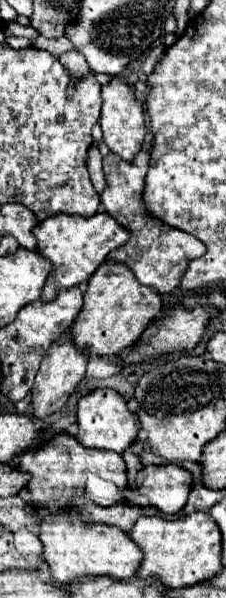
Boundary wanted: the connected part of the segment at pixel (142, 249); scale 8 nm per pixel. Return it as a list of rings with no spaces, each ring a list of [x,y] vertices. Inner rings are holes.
[[[139,152],[137,160],[133,160],[133,162],[123,162],[119,156],[103,158],[103,172],[105,172],[107,188],[101,192],[101,204],[105,206],[105,212],[109,216],[113,216],[125,230],[131,232],[129,242],[125,246],[117,248],[115,252],[111,252],[107,256],[107,260],[125,264],[127,268],[133,270],[139,284],[151,286],[159,294],[167,294],[179,286],[179,280],[187,268],[187,262],[205,254],[205,244],[183,230],[177,230],[177,228],[165,226],[159,220],[153,220],[145,212],[143,202],[141,202],[141,192],[143,192],[147,168],[149,168],[147,152]],[[113,166],[117,168],[117,174],[113,174]]]

